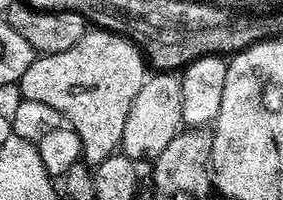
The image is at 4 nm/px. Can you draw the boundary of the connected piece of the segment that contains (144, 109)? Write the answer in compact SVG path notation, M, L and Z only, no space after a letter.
M157 71L146 76L131 111L127 111L127 123L123 123L123 139L120 152L136 161L154 162L183 129L183 91L181 78L173 71Z

